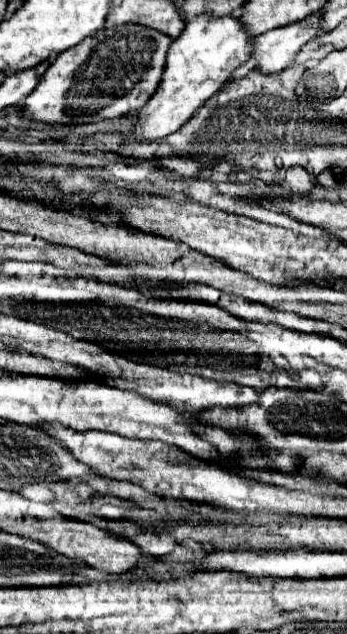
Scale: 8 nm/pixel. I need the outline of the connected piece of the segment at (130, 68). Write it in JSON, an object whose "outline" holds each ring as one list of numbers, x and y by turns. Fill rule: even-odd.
{"outline":[[143,24,105,28,85,42,63,50,41,76,37,90,25,100,25,116,49,124,83,124,101,118,135,114,161,84,165,54,173,38]]}

